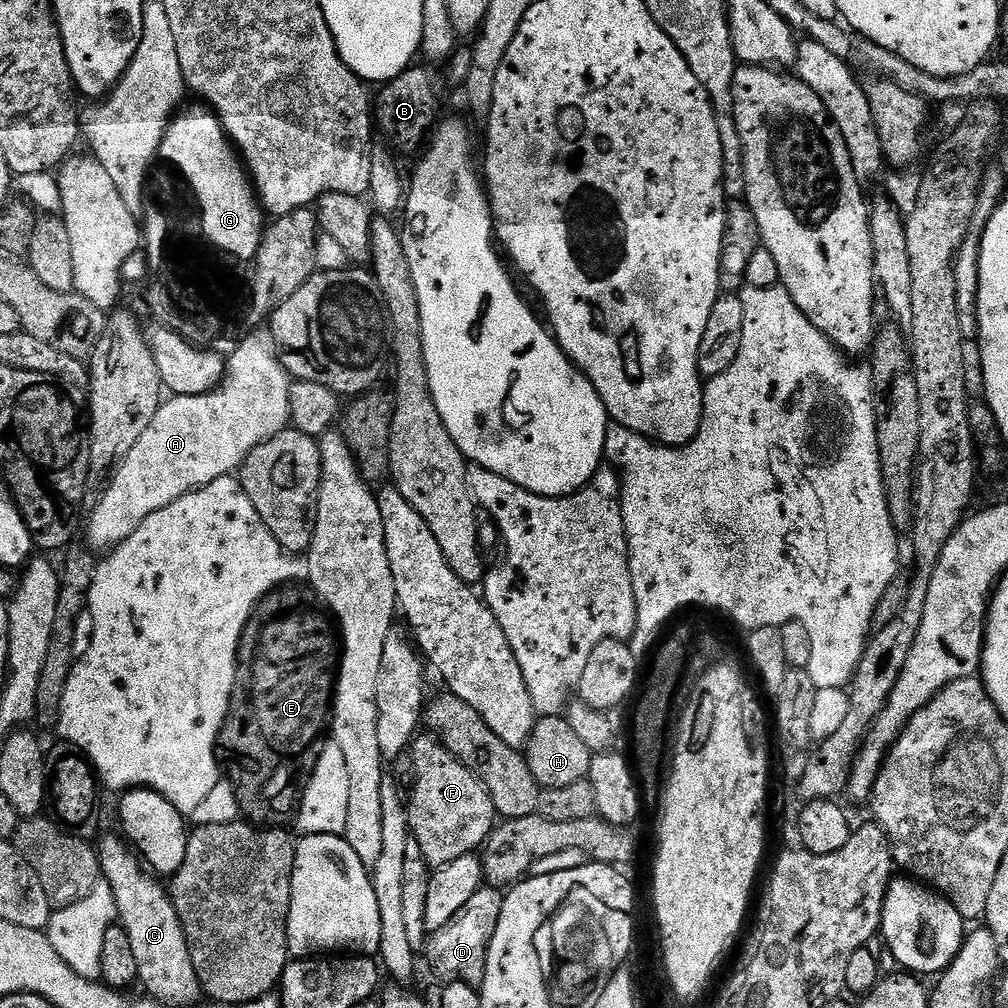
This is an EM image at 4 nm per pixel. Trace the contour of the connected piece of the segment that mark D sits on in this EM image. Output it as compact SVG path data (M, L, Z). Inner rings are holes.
M481 886L474 898L466 902L466 906L442 930L431 933L426 940L428 960L441 972L441 977L458 984L479 986L486 978L486 958L488 947L494 938L494 930L498 930L500 908L504 904L501 889Z

